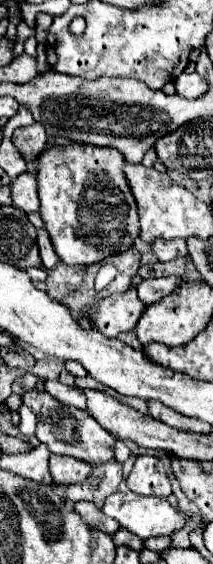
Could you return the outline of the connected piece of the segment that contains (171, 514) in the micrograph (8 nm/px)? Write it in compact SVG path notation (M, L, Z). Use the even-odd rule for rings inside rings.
M116 492L110 494L102 506L102 512L114 520L120 522L122 528L138 534L142 540L152 538L152 536L162 536L162 534L174 534L182 530L188 522L188 514L182 512L180 508L172 506L166 498L156 498L156 496L140 496L134 492Z

